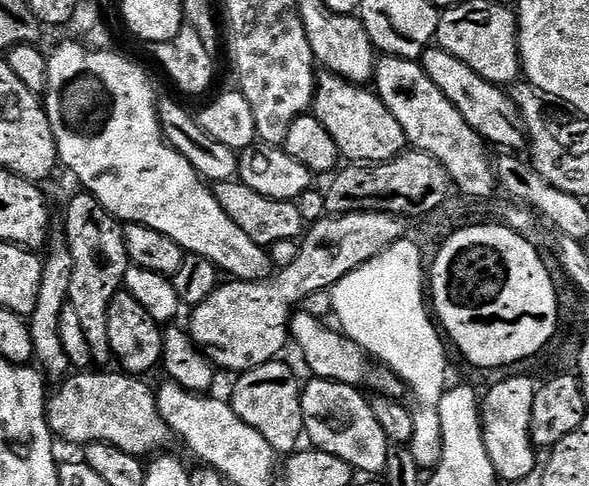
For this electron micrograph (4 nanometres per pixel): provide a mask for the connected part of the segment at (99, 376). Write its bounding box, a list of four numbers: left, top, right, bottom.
[47,370,173,458]

